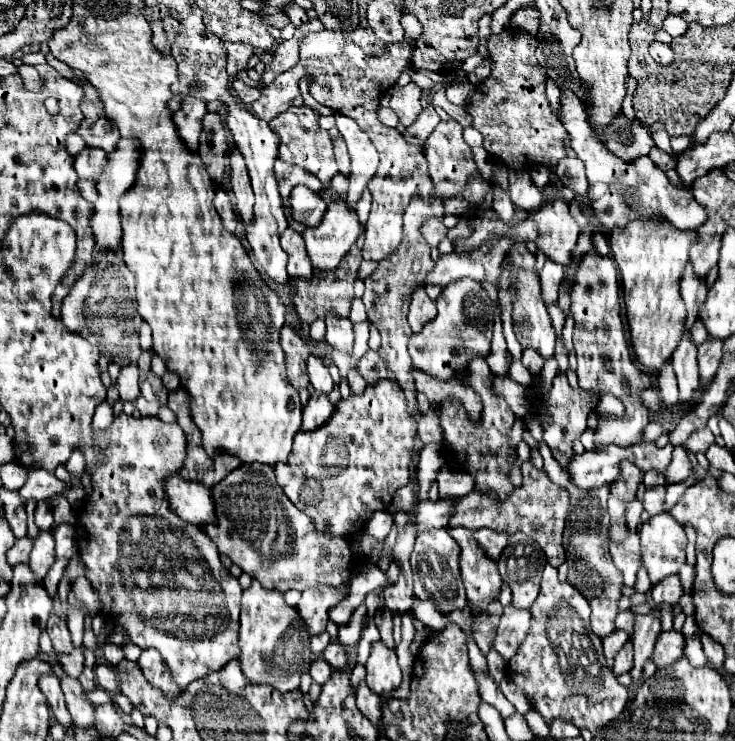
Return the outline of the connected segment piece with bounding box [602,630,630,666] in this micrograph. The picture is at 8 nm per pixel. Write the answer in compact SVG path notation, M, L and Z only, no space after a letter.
M614 630L610 636L606 636L606 638L602 640L602 644L604 644L604 656L606 656L608 666L614 664L614 656L618 654L618 650L620 650L628 640L630 640L630 634L628 634L626 630Z

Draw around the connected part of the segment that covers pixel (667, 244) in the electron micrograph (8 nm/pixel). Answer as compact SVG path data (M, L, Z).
M662 218L654 220L636 220L628 222L624 230L618 230L610 236L610 250L622 274L624 286L624 306L626 306L626 320L630 328L630 342L634 348L634 358L640 362L646 374L654 376L662 368L664 362L670 360L676 346L680 344L680 334L684 334L686 322L686 306L680 296L680 280L684 276L684 268L688 264L688 248L698 240L696 232L680 232Z

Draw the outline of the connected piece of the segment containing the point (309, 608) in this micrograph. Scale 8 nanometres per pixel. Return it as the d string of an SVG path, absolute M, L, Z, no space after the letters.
M320 586L302 592L302 598L296 606L300 612L300 618L304 618L304 624L308 626L310 636L316 636L326 630L328 622L328 610L338 604L344 598L346 586L332 588L332 586Z

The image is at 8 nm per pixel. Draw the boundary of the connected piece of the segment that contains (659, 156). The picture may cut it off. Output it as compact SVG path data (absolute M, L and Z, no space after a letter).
M652 148L652 152L648 154L652 158L652 162L656 162L656 166L660 166L660 170L672 170L676 166L676 158L672 154L666 154L660 148Z

